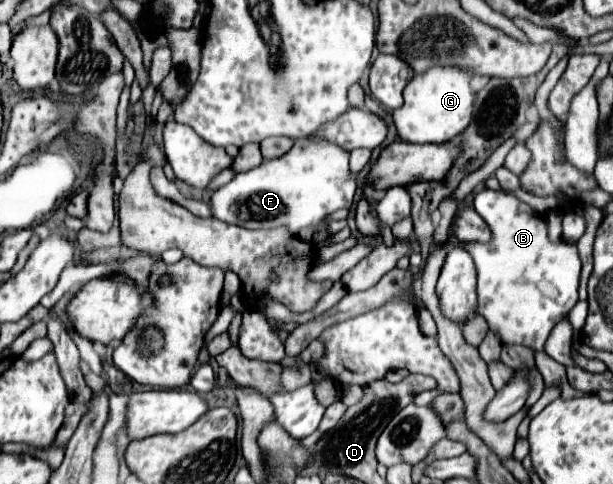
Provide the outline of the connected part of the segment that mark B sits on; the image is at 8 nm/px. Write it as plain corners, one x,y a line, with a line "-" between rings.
483,190
475,194
475,210
491,230
489,242
465,244
477,266
477,314
481,314
489,330
499,338
515,338
515,344
545,346
553,326
569,314
577,302
577,286
581,274
581,260
577,246
565,242
551,242
547,236
547,222
543,214
535,212
529,204
505,190

